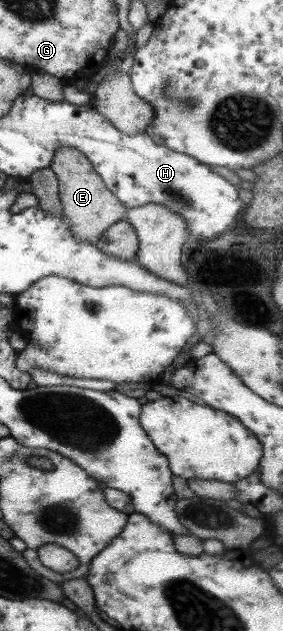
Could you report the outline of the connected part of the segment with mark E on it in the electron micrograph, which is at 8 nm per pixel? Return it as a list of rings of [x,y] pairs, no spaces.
[[[58,146],[50,163],[50,171],[56,176],[62,214],[74,238],[89,243],[96,240],[109,226],[122,219],[127,209],[105,187],[88,159],[78,153],[78,150]]]

